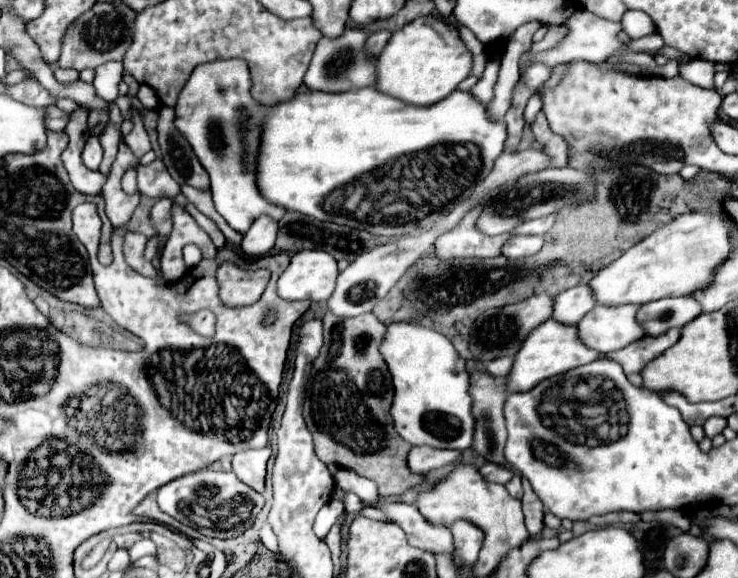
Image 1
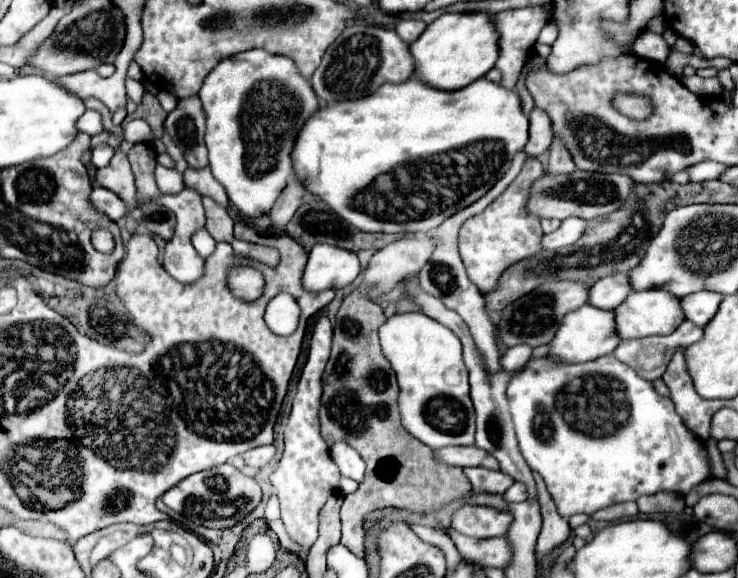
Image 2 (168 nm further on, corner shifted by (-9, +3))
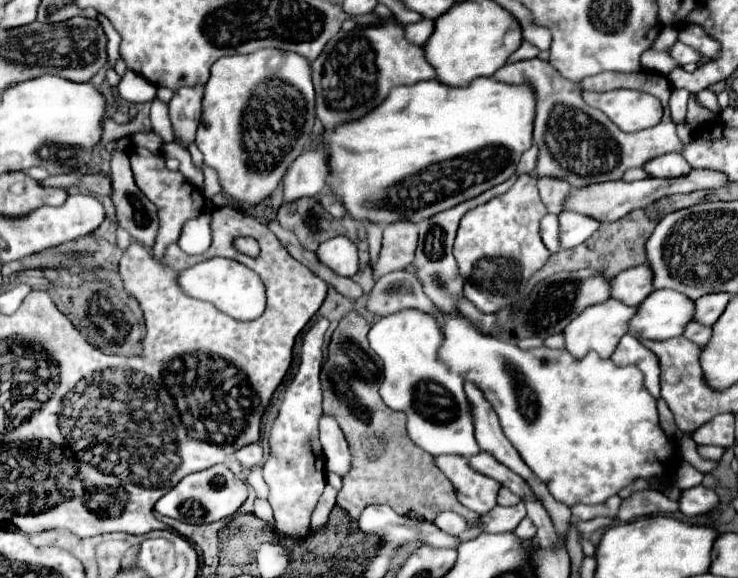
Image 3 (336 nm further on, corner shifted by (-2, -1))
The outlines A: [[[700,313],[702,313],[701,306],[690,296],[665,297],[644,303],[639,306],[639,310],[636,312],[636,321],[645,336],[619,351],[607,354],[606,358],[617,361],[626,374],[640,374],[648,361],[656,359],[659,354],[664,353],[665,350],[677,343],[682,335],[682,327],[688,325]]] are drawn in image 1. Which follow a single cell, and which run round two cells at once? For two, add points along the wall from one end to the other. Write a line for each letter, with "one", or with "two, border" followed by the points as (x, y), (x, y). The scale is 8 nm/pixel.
A: two, border (681, 329), (671, 327), (656, 336), (645, 336)

